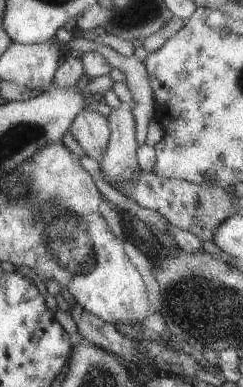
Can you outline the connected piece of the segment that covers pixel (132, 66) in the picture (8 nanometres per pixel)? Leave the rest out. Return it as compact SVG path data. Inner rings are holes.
M77 38L72 39L68 45L61 44L63 51L74 50L80 55L86 52L98 52L102 54L113 69L118 68L120 71L124 71L126 74L126 85L132 93L132 99L134 99L134 108L130 109L137 125L137 140L139 144L145 144L147 140L147 127L153 119L155 112L155 97L154 92L143 62L137 60L136 57L126 57L120 55L108 46L97 43L93 38L84 39Z

